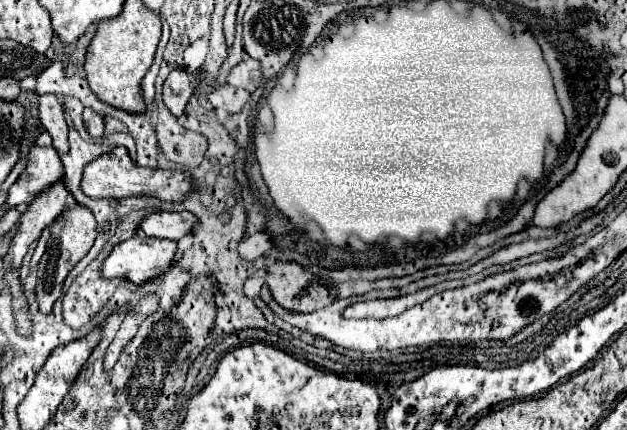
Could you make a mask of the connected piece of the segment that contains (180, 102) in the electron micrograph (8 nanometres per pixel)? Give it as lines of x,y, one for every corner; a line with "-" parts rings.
181,67
171,71
163,85
163,101
175,117
181,117
185,113
185,105
197,85
199,85
197,73
187,73

